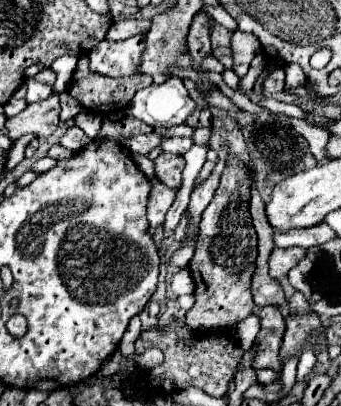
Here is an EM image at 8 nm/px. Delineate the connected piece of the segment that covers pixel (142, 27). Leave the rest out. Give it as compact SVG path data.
M124 19L124 21L116 21L106 39L108 41L122 41L122 39L128 39L128 37L134 37L134 35L146 35L152 27L152 21L146 21L146 19Z

